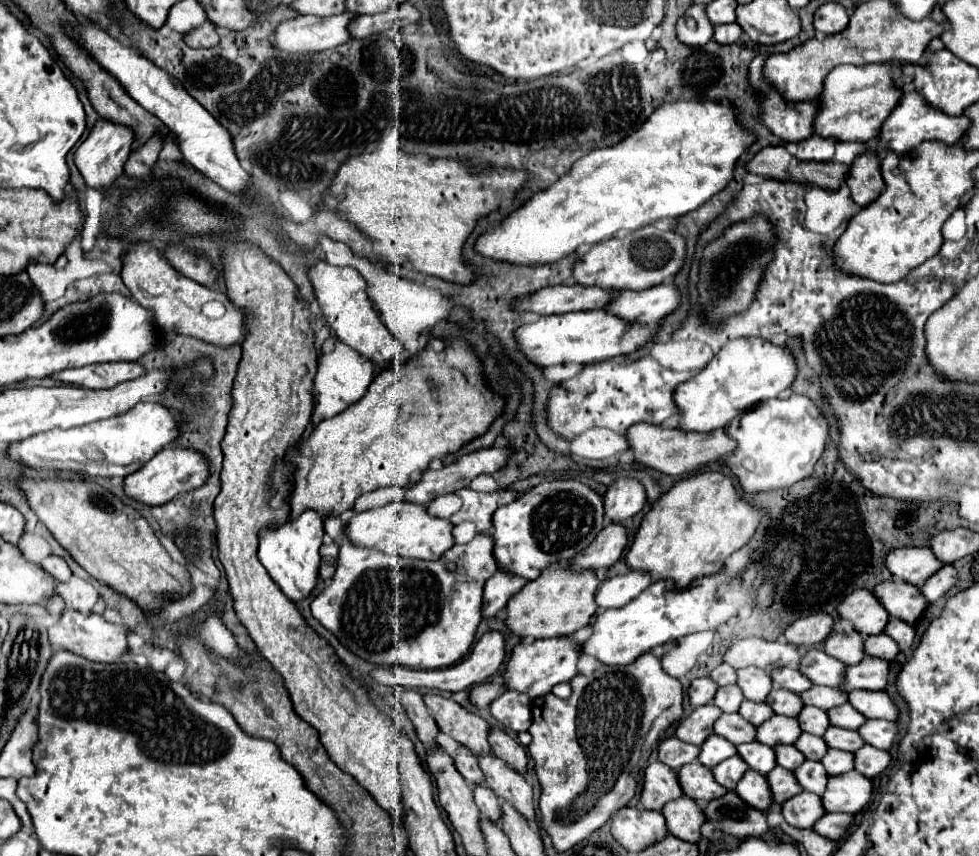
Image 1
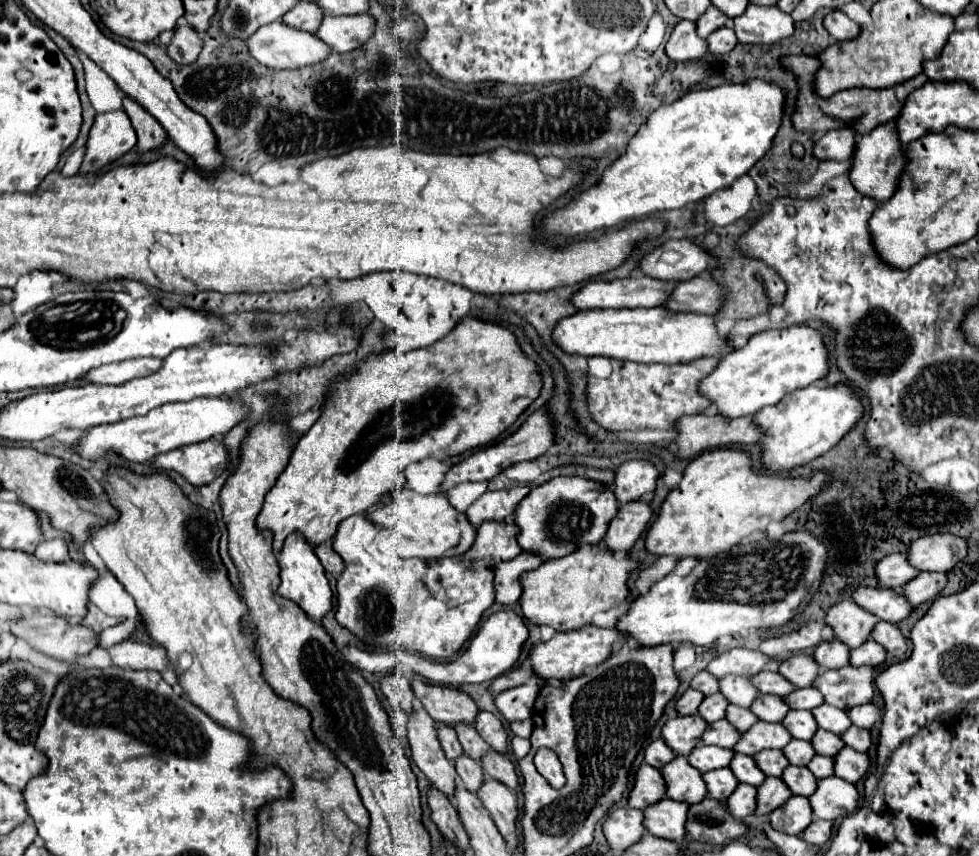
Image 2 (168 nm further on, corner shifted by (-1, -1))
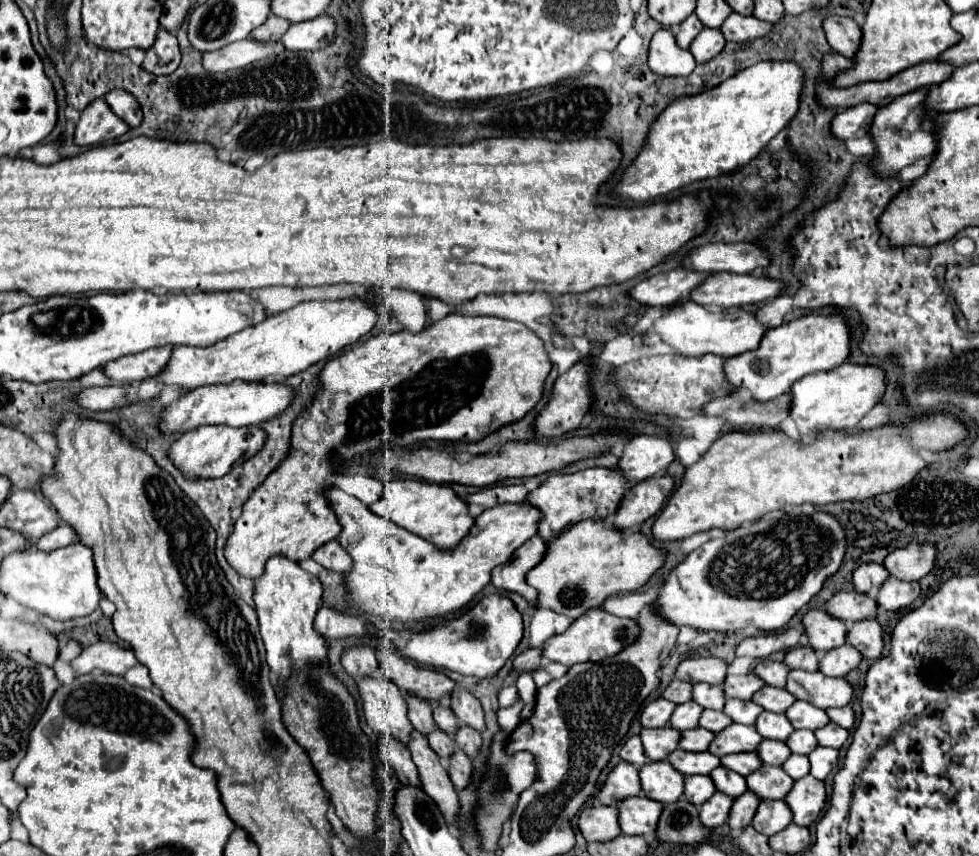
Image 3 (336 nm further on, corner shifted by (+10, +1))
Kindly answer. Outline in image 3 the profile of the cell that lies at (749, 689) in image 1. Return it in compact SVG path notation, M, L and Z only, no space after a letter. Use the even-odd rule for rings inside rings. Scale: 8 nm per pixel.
M695 684L693 686L693 702L697 702L701 708L723 710L723 706L725 706L725 694L723 694L723 690L719 686Z

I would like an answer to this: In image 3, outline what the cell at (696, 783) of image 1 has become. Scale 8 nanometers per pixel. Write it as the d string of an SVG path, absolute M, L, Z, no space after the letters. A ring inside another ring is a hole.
M649 762L639 770L641 794L661 804L677 802L683 794L683 776L667 762Z

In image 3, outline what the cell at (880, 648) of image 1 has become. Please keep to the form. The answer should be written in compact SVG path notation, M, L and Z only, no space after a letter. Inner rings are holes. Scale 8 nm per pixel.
M843 644L841 648L833 648L833 652L827 652L819 660L819 672L833 678L843 678L847 672L851 672L861 662L861 656L849 648L849 644Z

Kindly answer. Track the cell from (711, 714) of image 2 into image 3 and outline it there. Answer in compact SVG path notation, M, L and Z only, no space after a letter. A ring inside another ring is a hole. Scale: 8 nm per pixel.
M685 702L685 704L681 704L681 706L675 708L673 716L669 718L669 724L671 724L671 728L675 728L675 730L679 730L679 732L697 728L697 726L699 726L697 720L699 720L701 712L703 712L703 708L697 708L697 704Z

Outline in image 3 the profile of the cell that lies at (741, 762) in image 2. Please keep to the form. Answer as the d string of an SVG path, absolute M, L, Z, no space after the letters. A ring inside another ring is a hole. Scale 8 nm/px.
M715 768L709 776L715 784L715 790L719 790L731 798L739 798L747 790L745 778L737 776L737 772L725 772L725 768Z

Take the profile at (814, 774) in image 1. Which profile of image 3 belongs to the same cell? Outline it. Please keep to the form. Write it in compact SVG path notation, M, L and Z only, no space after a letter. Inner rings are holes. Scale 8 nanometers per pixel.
M765 764L749 774L745 780L747 790L755 792L755 796L761 800L781 800L785 792L789 792L789 788L793 786L793 778L789 778L779 766L773 768Z

